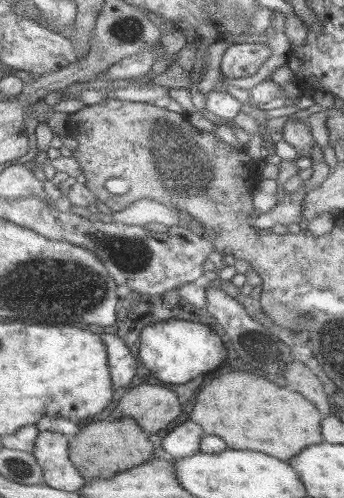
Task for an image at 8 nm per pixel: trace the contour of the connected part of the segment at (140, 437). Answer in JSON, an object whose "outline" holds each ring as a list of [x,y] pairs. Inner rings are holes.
{"outline":[[[109,417],[93,423],[86,421],[82,423],[82,429],[75,436],[75,440],[70,442],[70,459],[85,479],[109,480],[115,474],[121,474],[151,460],[155,446],[151,444],[149,436],[150,433],[139,427],[130,417],[119,420]]]}

